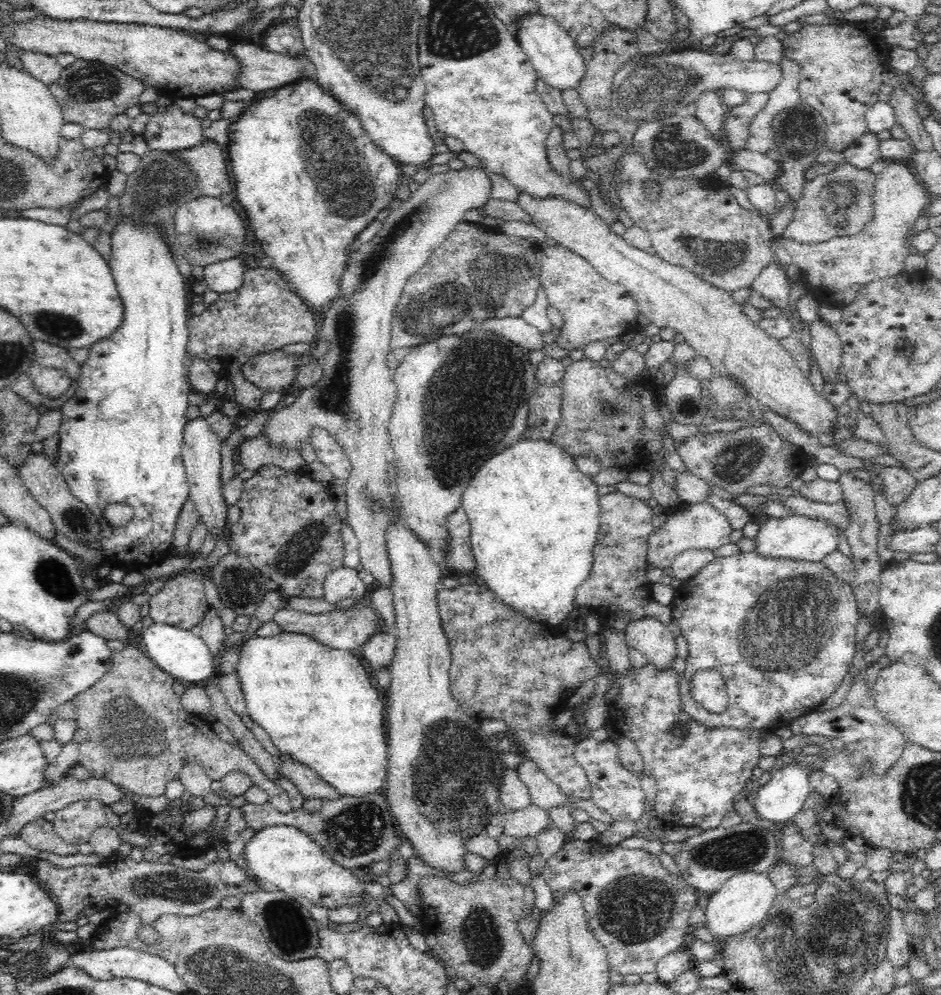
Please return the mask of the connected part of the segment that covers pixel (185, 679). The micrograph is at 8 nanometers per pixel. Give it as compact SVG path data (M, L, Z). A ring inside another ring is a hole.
M153 623L140 634L140 644L144 653L164 672L184 684L202 684L215 676L216 656L204 644L200 634L194 630L184 630L170 624Z

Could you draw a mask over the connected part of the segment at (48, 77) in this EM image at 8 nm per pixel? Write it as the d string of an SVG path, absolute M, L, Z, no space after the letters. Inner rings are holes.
M28 50L28 52L21 51L19 58L24 65L24 70L48 87L54 84L62 74L63 66L58 64L54 56Z

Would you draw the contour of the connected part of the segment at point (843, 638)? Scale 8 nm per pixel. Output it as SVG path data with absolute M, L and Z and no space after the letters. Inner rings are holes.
M755 551L740 552L727 557L714 557L714 560L705 564L691 579L682 581L682 584L675 590L676 598L671 604L673 619L680 626L681 635L687 640L689 653L685 658L685 670L679 677L680 702L683 711L690 715L696 723L703 724L708 728L714 726L730 726L738 729L768 728L770 730L778 727L788 727L788 724L796 717L804 716L813 712L828 698L832 692L840 686L847 673L847 667L852 663L852 658L856 650L856 624L858 624L859 604L853 594L850 583L840 580L829 568L820 562L808 562L806 560L790 560L782 558L772 558L762 556ZM716 670L726 683L728 694L728 708L720 713L710 712L702 708L693 698L689 689L691 678L698 671Z

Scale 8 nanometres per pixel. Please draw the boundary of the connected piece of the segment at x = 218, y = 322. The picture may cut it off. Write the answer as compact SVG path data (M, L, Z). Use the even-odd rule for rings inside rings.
M260 267L247 269L240 288L219 294L218 302L208 306L202 314L192 316L187 326L189 340L186 363L191 365L194 357L208 362L212 356L217 356L226 371L226 377L236 388L234 399L244 408L244 412L252 413L262 410L259 404L265 391L246 380L240 373L240 366L252 356L279 350L286 345L316 342L319 318L290 289L280 271Z

